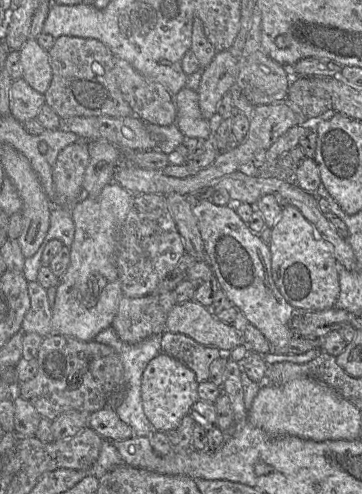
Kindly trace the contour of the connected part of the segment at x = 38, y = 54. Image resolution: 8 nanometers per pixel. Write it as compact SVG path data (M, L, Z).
M28 39L19 50L22 78L37 92L44 94L50 86L52 70L48 52L35 39Z

